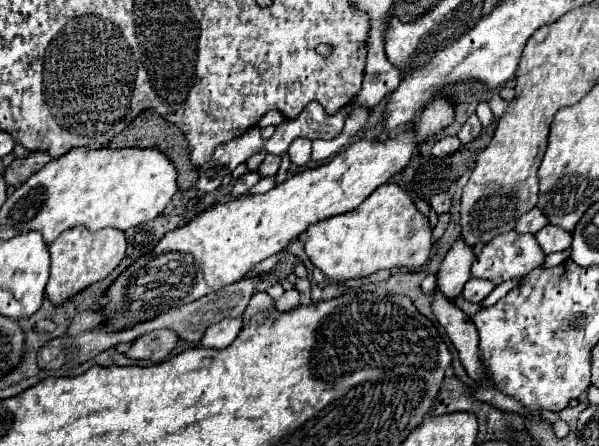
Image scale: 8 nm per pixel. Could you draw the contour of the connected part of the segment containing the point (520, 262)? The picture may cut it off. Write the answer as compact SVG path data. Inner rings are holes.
M508 232L508 234L496 236L492 242L488 242L482 248L478 260L474 260L474 264L472 264L472 276L490 280L496 286L500 286L502 282L526 276L530 270L538 268L542 262L544 262L544 252L540 250L540 244L536 242L536 238L532 234Z

